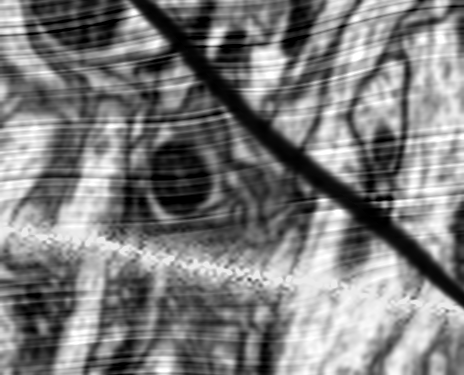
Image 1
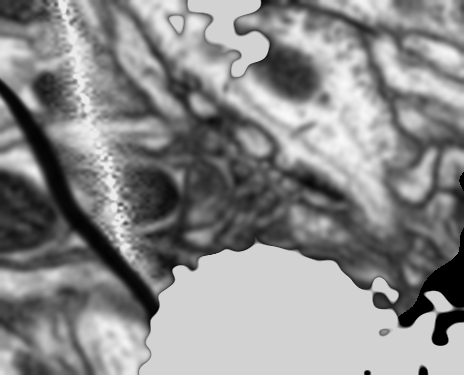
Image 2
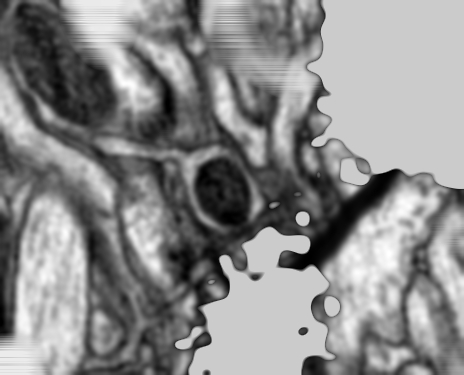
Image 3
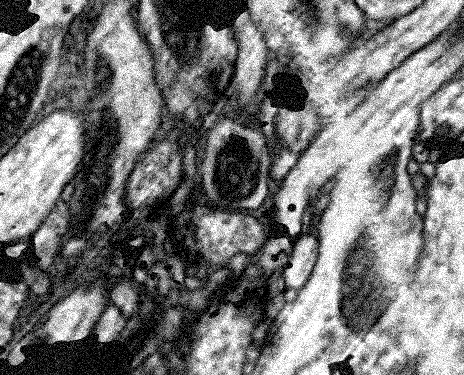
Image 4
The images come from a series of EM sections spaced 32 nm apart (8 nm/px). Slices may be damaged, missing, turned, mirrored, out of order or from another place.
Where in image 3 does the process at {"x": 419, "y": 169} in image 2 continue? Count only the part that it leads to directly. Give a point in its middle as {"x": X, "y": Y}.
{"x": 381, "y": 358}

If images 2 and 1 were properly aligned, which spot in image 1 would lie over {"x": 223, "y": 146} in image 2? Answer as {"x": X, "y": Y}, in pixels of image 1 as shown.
{"x": 272, "y": 219}

